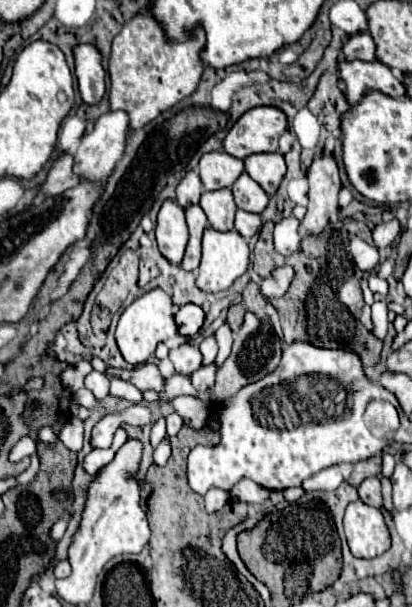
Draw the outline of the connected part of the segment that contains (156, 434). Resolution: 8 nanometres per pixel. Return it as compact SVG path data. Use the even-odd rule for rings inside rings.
M159 417L155 423L153 423L153 429L151 429L151 443L153 447L157 447L157 443L165 437L165 417Z

